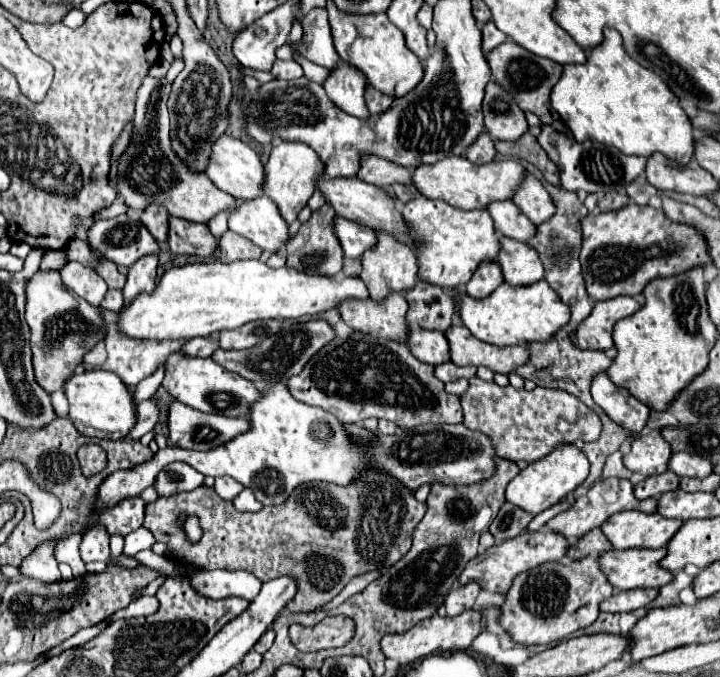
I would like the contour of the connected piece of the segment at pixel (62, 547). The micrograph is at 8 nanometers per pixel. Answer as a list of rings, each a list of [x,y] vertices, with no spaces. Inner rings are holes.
[[[71,535],[69,539],[63,539],[63,541],[55,547],[55,559],[57,559],[59,563],[69,563],[75,577],[87,573],[85,563],[79,559],[79,543],[81,543],[81,539],[83,539],[83,535]]]

